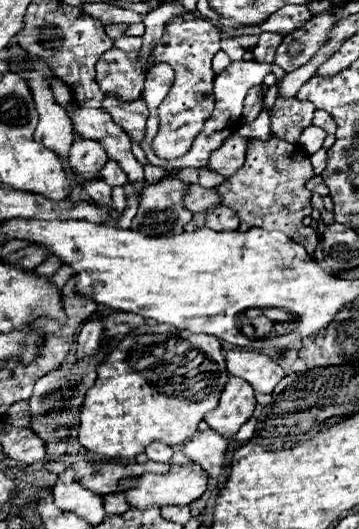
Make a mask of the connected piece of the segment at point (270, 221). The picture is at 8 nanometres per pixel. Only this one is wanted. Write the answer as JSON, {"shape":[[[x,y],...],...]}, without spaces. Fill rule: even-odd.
{"shape":[[[272,137],[270,141],[252,139],[244,167],[236,175],[226,179],[218,187],[218,193],[222,197],[222,203],[240,215],[242,231],[248,231],[248,227],[284,231],[284,235],[290,235],[292,241],[304,245],[306,251],[312,255],[318,237],[316,231],[306,229],[302,219],[312,213],[312,205],[310,205],[312,193],[306,189],[306,181],[312,179],[314,173],[308,155],[304,153],[304,149],[300,151],[298,149],[300,149],[298,145],[286,143],[284,139],[278,137]],[[310,235],[314,235],[314,245],[308,245]]]}

